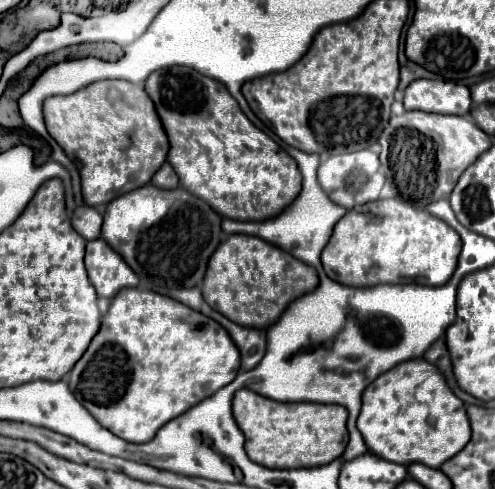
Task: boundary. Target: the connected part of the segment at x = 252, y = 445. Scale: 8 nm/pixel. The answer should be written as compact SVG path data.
M242 388L232 398L232 412L238 428L246 436L246 452L250 460L268 468L324 466L340 458L348 442L348 410L338 404L274 402Z

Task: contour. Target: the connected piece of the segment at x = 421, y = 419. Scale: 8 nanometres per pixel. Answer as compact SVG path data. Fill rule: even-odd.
M422 358L406 360L380 374L362 394L358 430L372 454L408 466L414 462L440 468L470 442L464 402L452 394L444 376Z

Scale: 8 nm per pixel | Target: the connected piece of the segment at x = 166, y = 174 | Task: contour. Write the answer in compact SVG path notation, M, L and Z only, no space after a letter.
M164 162L156 174L152 176L152 184L154 186L160 186L160 188L176 188L178 186L178 176L176 172L172 170L172 166L168 162Z

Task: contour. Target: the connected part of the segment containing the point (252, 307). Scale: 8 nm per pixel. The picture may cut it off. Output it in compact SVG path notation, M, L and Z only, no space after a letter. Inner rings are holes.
M230 234L208 260L202 280L202 296L212 304L212 308L228 316L228 320L250 328L266 328L278 320L292 300L316 286L318 274L312 266L296 260L292 254L258 236Z

